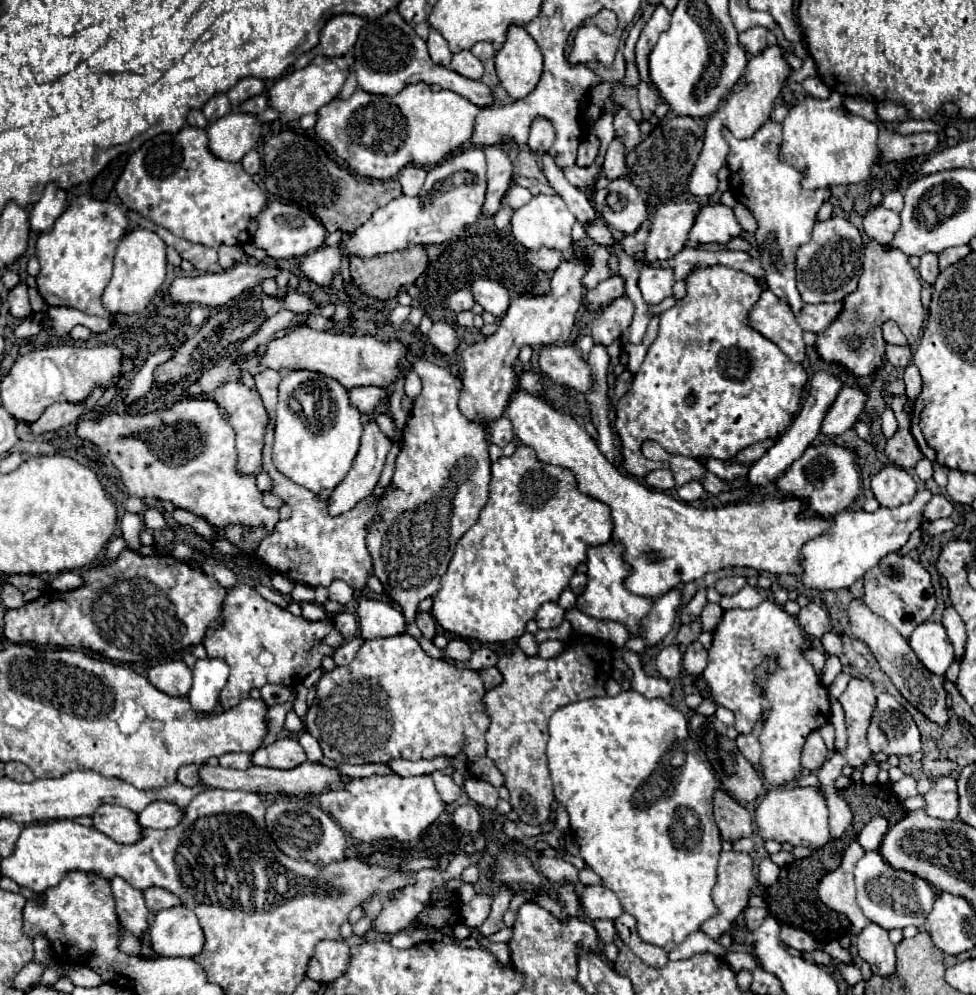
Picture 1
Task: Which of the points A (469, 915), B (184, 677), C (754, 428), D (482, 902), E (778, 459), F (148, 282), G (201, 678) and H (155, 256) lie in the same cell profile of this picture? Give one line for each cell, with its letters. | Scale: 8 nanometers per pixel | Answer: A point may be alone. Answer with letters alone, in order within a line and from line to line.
A D
B
C
E
F H
G

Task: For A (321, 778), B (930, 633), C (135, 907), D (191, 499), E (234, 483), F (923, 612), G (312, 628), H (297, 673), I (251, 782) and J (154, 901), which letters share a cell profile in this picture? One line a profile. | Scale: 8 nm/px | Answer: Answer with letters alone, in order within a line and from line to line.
A I
B
C
D E
F
G H
J

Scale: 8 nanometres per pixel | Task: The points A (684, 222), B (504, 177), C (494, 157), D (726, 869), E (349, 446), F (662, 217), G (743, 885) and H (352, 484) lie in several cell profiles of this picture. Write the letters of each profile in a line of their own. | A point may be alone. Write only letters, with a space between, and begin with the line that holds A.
A F
B C
D G
E
H

